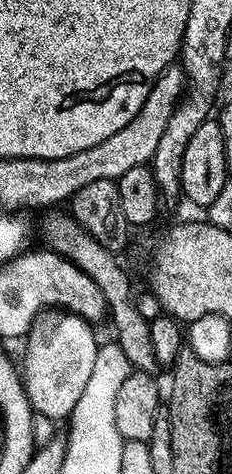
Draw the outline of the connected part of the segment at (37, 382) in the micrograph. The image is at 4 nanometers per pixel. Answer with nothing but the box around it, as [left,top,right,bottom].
[20,310,100,421]

